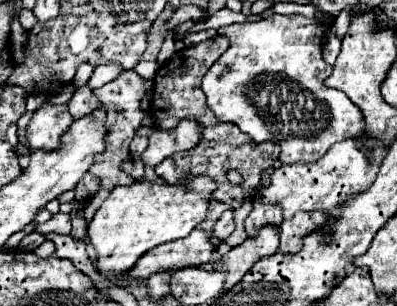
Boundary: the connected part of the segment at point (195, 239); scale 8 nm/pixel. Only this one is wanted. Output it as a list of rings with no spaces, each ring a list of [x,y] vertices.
[[[192,230],[182,242],[166,242],[166,246],[156,246],[148,250],[134,270],[130,270],[132,278],[146,280],[154,272],[180,270],[188,266],[202,266],[210,260],[214,246],[210,238],[202,230]]]

